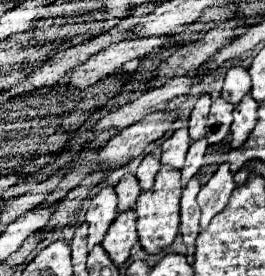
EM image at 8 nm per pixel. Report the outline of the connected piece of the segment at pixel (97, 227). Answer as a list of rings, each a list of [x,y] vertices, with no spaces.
[[[103,186],[99,194],[95,194],[89,200],[89,210],[85,214],[85,220],[89,222],[89,248],[103,242],[103,236],[109,228],[109,224],[117,216],[117,194],[113,186]]]

